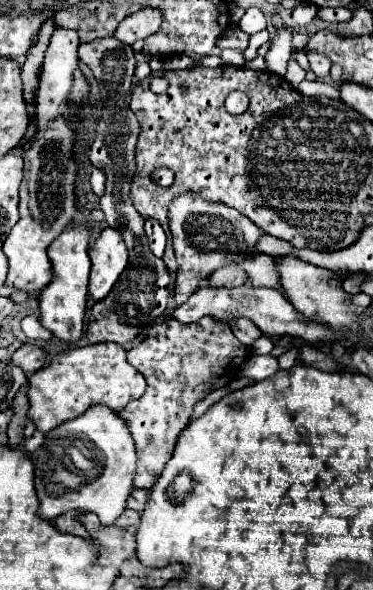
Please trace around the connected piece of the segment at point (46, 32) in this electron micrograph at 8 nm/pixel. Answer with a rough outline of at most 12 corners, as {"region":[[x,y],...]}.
{"region":[[53,20],[41,26],[41,36],[23,64],[23,94],[29,104],[37,88],[41,60],[49,44]]}

